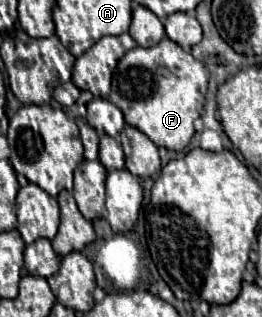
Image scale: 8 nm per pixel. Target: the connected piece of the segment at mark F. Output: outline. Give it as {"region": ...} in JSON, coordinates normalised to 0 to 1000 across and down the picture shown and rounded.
{"region":[[[626,120],[580,151],[519,145],[466,177],[427,240],[412,315],[466,347],[481,391],[542,410],[595,461],[695,479],[740,429],[740,385],[779,347],[794,246],[802,233],[763,189]]]}

